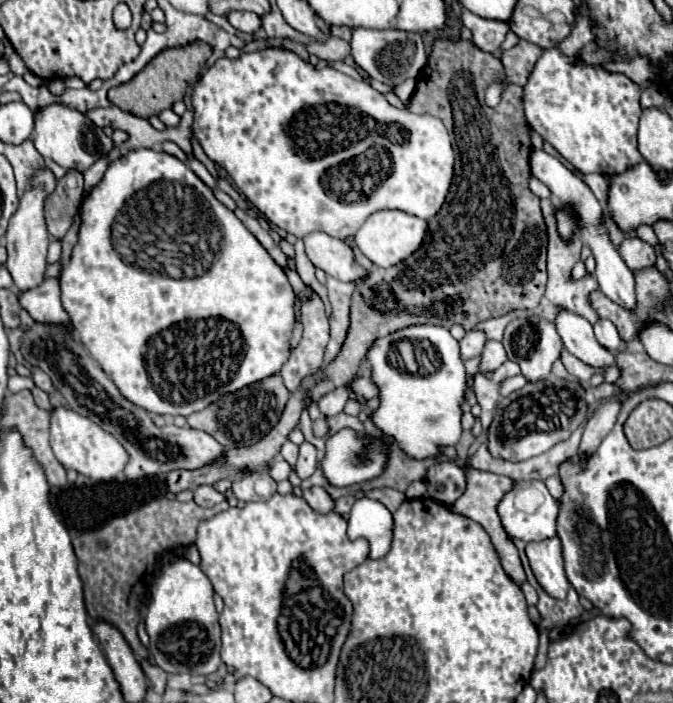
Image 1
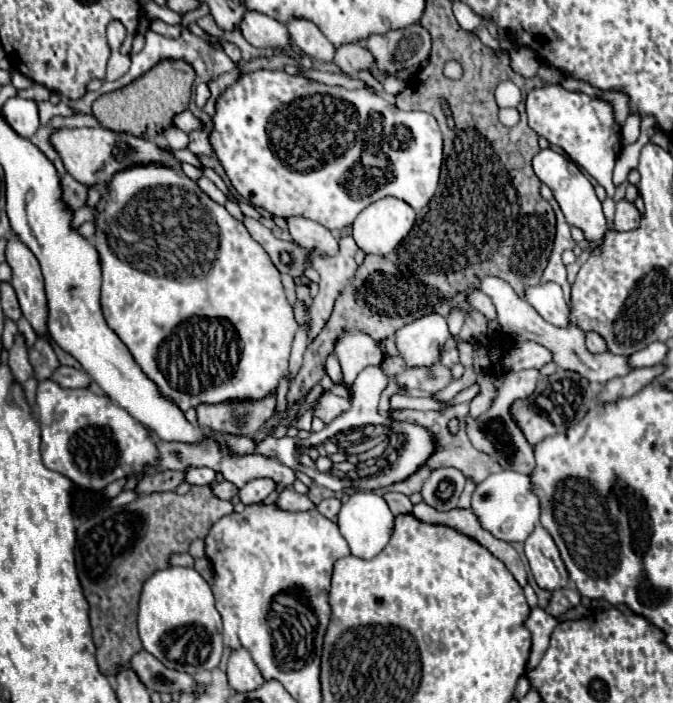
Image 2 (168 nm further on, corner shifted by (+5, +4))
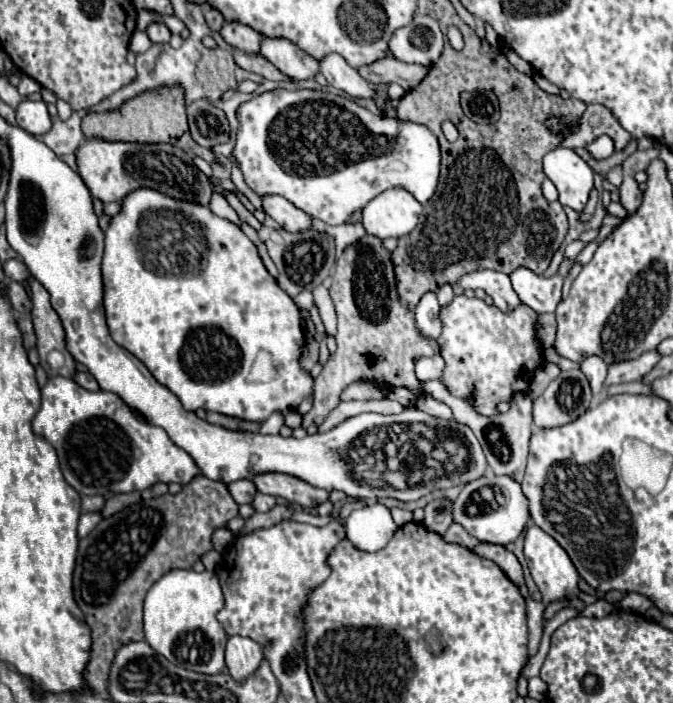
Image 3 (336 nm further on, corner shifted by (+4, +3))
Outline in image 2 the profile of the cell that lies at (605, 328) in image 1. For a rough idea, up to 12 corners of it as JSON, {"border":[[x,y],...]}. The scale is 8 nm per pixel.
{"border":[[589,333],[587,343],[589,353],[607,351],[603,337]]}

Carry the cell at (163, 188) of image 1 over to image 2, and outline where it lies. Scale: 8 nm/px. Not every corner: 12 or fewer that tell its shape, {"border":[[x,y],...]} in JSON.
{"border":[[177,169],[103,193],[101,307],[183,411],[259,401],[297,331]]}

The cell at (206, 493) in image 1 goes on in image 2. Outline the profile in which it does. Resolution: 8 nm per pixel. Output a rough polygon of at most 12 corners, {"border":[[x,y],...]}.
{"border":[[215,481],[211,489],[219,499],[233,499],[237,487],[229,481]]}

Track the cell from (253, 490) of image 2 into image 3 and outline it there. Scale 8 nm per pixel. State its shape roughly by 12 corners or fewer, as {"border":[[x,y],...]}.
{"border":[[262,492],[254,496],[256,512],[266,512],[276,504],[276,498]]}

